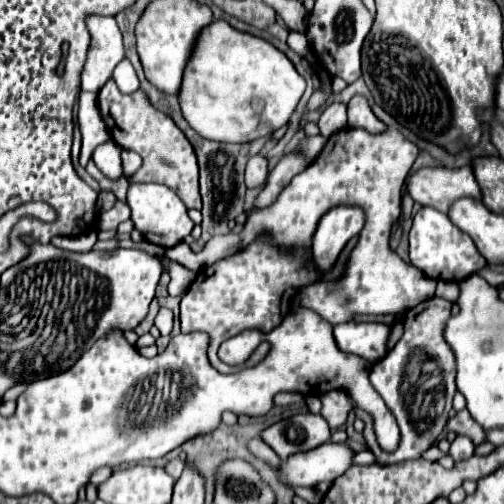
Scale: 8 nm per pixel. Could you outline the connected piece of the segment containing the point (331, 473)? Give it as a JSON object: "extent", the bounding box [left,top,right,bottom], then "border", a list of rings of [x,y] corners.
{"extent":[280,442,354,486],"border":[[[326,442],[314,450],[308,452],[300,452],[290,456],[290,460],[282,462],[280,466],[280,480],[286,486],[316,486],[320,482],[334,482],[338,476],[342,476],[342,472],[346,472],[352,466],[352,458],[354,458],[354,450],[346,444],[346,442]]]}

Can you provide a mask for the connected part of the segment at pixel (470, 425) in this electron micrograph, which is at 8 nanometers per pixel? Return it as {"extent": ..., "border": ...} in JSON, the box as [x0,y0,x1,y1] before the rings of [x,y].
{"extent":[436,410,485,447],"border":[[[468,410],[458,412],[456,416],[450,418],[450,420],[446,422],[446,428],[444,428],[443,432],[438,437],[436,444],[444,439],[448,432],[455,432],[457,435],[468,436],[475,447],[481,445],[485,441],[484,429],[470,416]]]}

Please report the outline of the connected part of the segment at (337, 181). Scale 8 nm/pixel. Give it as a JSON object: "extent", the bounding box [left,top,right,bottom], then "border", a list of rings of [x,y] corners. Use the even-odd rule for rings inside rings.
{"extent":[166,126,436,324],"border":[[[392,126],[380,134],[370,134],[364,128],[342,128],[328,138],[320,156],[306,170],[292,178],[292,182],[282,190],[270,208],[254,210],[250,214],[248,222],[238,234],[228,232],[214,236],[198,254],[182,242],[174,248],[168,248],[166,256],[190,268],[192,272],[198,272],[204,266],[212,266],[214,262],[240,252],[258,238],[270,238],[278,248],[294,252],[298,238],[312,238],[314,226],[318,226],[320,218],[330,208],[352,204],[364,210],[366,220],[360,232],[360,240],[352,250],[346,276],[336,284],[318,282],[302,288],[302,306],[312,308],[330,324],[348,322],[354,314],[398,316],[432,298],[436,290],[436,280],[426,278],[418,268],[412,268],[412,264],[404,262],[390,248],[390,228],[392,222],[400,216],[400,190],[418,152],[418,146]]]}

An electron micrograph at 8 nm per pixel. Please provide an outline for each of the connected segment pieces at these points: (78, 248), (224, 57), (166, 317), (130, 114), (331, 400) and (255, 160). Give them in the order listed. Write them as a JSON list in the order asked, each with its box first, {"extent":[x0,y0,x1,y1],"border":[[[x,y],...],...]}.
[{"extent":[52,230,96,252],"border":[[[90,230],[82,236],[62,236],[62,238],[56,236],[52,240],[54,246],[58,246],[62,250],[72,250],[72,252],[88,252],[88,250],[92,250],[94,242],[96,242],[96,230]]]},{"extent":[178,20,304,142],"border":[[[214,20],[198,34],[198,44],[182,74],[178,102],[186,122],[202,138],[250,142],[284,126],[296,110],[304,88],[304,78],[278,48],[232,28],[226,20]]]},{"extent":[154,308,172,336],"border":[[[160,308],[160,312],[156,314],[156,322],[154,322],[160,330],[162,336],[168,336],[172,332],[172,312],[168,308]]]},{"extent":[98,80,202,209],"border":[[[108,80],[98,94],[98,106],[101,116],[108,126],[112,139],[126,150],[134,150],[142,156],[140,170],[132,176],[134,182],[158,182],[174,190],[188,209],[202,209],[202,200],[198,192],[198,164],[194,148],[188,144],[186,136],[178,132],[178,126],[164,112],[156,110],[150,98],[136,90],[132,94],[122,94],[114,80]]]},{"extent":[320,390,352,430],"border":[[[332,390],[332,392],[322,394],[320,402],[322,402],[322,412],[320,414],[328,420],[332,430],[340,428],[346,422],[348,412],[352,410],[352,404],[350,404],[348,396],[340,390]]]},{"extent":[246,156,268,188],"border":[[[252,156],[246,164],[246,186],[248,188],[256,188],[256,186],[264,186],[268,178],[268,162],[262,156]]]}]

